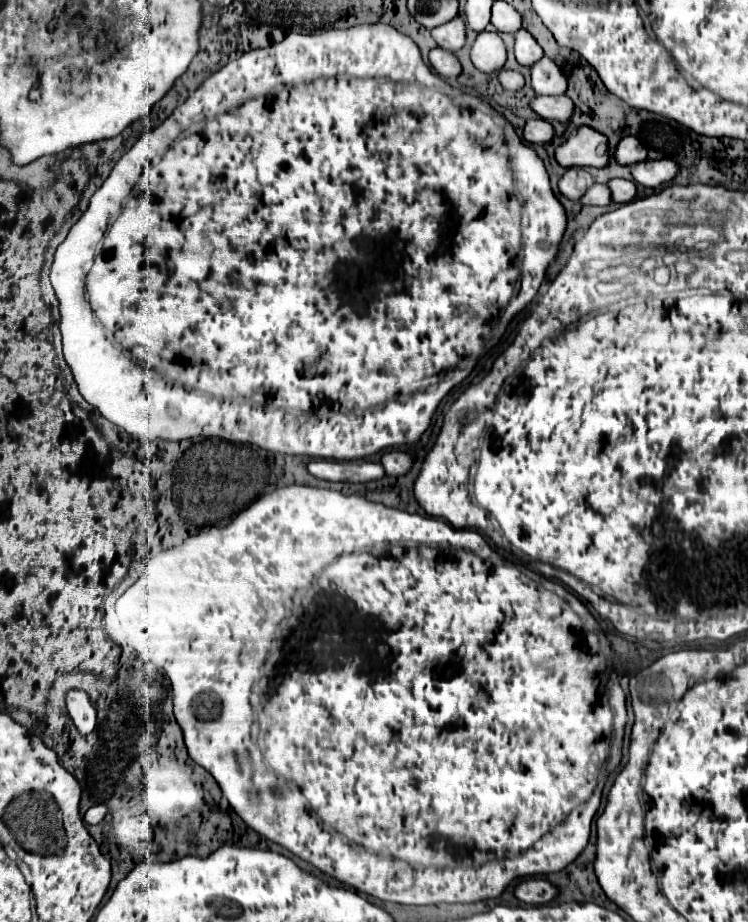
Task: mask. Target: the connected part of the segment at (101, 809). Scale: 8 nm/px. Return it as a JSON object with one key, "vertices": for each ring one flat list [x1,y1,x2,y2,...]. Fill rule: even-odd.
{"vertices":[[97,804,97,806,91,806,87,812,85,812,85,822,87,824,99,824,107,814,107,806,105,804]]}

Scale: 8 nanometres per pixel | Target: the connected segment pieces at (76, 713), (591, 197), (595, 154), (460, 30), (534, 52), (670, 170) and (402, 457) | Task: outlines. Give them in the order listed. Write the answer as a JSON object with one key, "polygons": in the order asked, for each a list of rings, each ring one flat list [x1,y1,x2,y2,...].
{"polygons":[[[73,688,73,690,67,690,65,702,67,702,69,716,75,722,77,730,81,734,89,734,97,724,97,710,95,710,89,694,85,690]],[[593,184,587,194,581,198,583,204,593,204,593,206,611,206,611,190,605,184]],[[581,126,555,150,555,158,565,168,573,166,605,168,611,158,607,136,599,134,589,126]],[[455,18,455,20,431,30,431,36,435,38,435,42,441,48,451,50,451,52,457,52,465,46,465,34,467,34,467,28,465,28,463,18]],[[519,30,515,34,515,58,521,66,533,66,543,56,541,46,527,30]],[[673,158,643,160,643,162,633,164,631,172,633,172,633,178,637,184,641,184,645,188,657,188,665,182,671,182,677,176,679,164]],[[393,450,393,452,383,454,381,464,383,464,383,468,385,468,385,472,387,472,389,476,403,476,403,474,407,474,407,472,411,470,413,458,411,458,411,454,407,454,407,452]]]}

